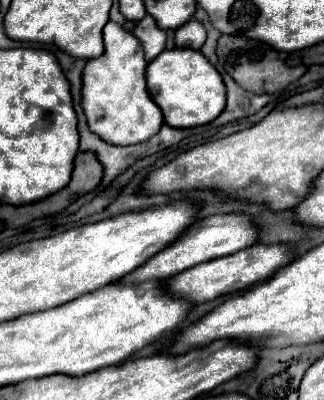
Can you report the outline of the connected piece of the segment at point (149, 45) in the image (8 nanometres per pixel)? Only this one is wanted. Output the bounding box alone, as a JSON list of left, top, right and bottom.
[134,16,166,62]

